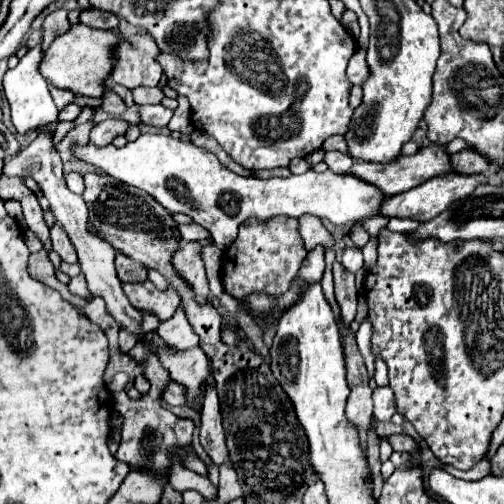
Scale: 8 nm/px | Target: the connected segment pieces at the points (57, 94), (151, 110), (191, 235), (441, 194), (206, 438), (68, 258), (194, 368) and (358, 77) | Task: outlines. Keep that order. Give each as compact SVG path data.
M49 84L49 92L51 92L51 96L53 96L53 100L55 100L57 106L67 106L67 102L73 102L73 98L69 98L67 90L59 90L53 84Z
M157 104L157 106L141 106L141 122L149 126L163 128L173 118L173 110Z
M183 224L179 226L181 230L181 238L183 240L203 240L203 238L209 238L209 232L199 226L199 224Z
M449 172L437 178L427 180L425 184L411 188L407 192L395 194L391 198L387 198L387 204L383 204L383 216L399 216L399 218L415 218L415 220L431 220L435 216L439 216L439 212L443 212L447 206L451 206L455 200L461 200L465 196L469 196L477 186L487 184L487 176L485 174L459 174L459 172Z
M213 384L205 390L205 402L201 410L201 444L211 460L219 466L227 460L227 446L225 446L225 432L221 426L221 412L219 412L219 398Z
M61 224L51 226L51 240L53 240L53 250L61 256L63 262L77 262L75 248L73 248L73 244Z
M193 348L187 352L175 352L169 354L167 350L157 350L161 360L163 360L163 368L167 368L167 372L171 374L171 378L179 384L183 384L185 388L189 388L189 402L187 406L193 406L195 396L199 394L199 384L207 378L209 374L209 358L205 356L205 352L201 348Z
M358 48L348 62L346 75L353 86L363 86L365 80L371 76L366 56L367 52L362 48Z

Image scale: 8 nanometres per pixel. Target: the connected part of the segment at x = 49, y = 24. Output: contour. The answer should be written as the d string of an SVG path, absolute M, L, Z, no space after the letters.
M55 10L51 12L45 22L43 22L43 40L41 40L41 52L47 52L47 48L51 46L51 42L61 36L63 32L67 32L71 28L69 20L67 20L67 10Z

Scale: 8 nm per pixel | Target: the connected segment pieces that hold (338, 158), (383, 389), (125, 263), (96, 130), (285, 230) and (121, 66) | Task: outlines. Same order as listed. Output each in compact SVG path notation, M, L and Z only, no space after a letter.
M327 152L325 162L333 172L339 172L339 174L349 172L351 166L355 164L355 160L349 154L341 154L341 152Z
M377 386L373 390L373 402L375 402L375 410L373 410L373 416L379 420L379 422L387 422L391 420L391 416L397 412L397 406L395 406L395 394L389 386Z
M121 252L115 254L115 268L117 268L117 276L121 282L145 282L147 280L147 268Z
M109 118L109 120L101 122L101 124L95 124L95 126L91 128L91 134L89 134L89 144L107 146L107 144L111 144L111 140L113 140L115 136L125 134L127 126L129 126L129 122L123 120L123 118L119 118L119 120Z
M277 216L267 222L251 218L239 226L237 240L229 246L229 250L223 256L221 284L225 292L235 296L237 300L247 300L247 296L251 294L279 298L283 296L283 292L289 290L291 280L297 276L305 256L307 250L297 232L295 218Z
M137 34L133 38L123 38L117 46L119 60L111 72L111 78L131 90L137 86L157 86L163 74L157 56L159 48L151 36Z

